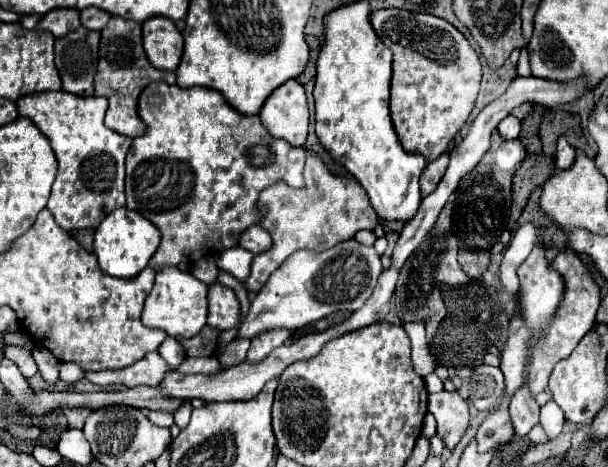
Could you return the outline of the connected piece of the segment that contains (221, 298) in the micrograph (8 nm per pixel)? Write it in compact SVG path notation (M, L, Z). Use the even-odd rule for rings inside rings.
M212 283L210 293L208 293L208 303L210 303L208 307L208 325L210 327L218 331L228 331L240 323L242 311L240 311L240 303L232 289Z

